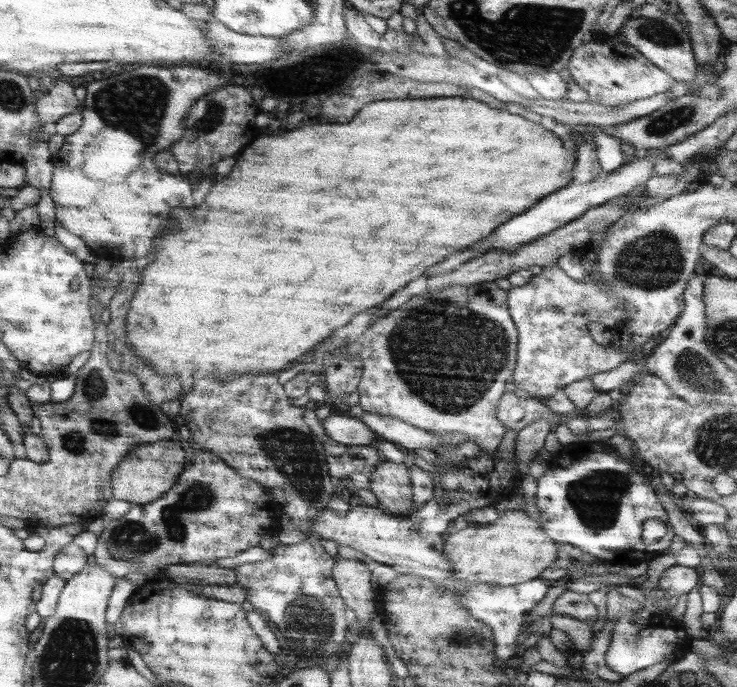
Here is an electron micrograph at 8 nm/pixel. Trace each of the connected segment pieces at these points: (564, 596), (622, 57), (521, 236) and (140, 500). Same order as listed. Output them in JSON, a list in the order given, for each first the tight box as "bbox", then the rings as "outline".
[{"bbox":[550,590,598,628],"outline":[[[570,590],[561,592],[555,598],[550,610],[553,610],[552,614],[566,614],[571,618],[585,622],[590,628],[593,627],[598,617],[597,609],[587,599],[586,594],[577,594]]]},{"bbox":[566,38,675,108],"outline":[[[610,38],[605,43],[595,43],[590,39],[573,49],[566,69],[581,90],[587,93],[589,104],[599,104],[603,108],[617,108],[617,104],[627,104],[669,90],[675,83],[671,76],[661,72],[644,56],[641,56],[627,42]]]},{"bbox":[489,155,652,250],"outline":[[[643,155],[641,158],[634,157],[633,160],[621,165],[619,169],[611,173],[600,173],[589,182],[578,185],[571,184],[571,186],[565,184],[565,187],[561,187],[557,192],[553,192],[553,194],[545,196],[543,200],[539,200],[527,212],[521,212],[519,216],[513,216],[503,226],[499,226],[499,230],[491,238],[489,250],[509,249],[509,247],[515,247],[546,235],[553,229],[559,228],[566,222],[581,216],[588,208],[605,204],[609,200],[625,196],[627,192],[641,187],[652,174],[651,159]]]},{"bbox":[112,440,186,504],"outline":[[[179,440],[163,441],[161,443],[146,443],[133,448],[126,458],[123,458],[112,475],[114,498],[126,500],[130,504],[147,504],[164,496],[179,480],[186,470],[185,450]]]}]

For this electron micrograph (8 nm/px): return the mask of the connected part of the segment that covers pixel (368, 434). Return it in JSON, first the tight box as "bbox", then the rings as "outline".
{"bbox":[321,413,376,447],"outline":[[[332,413],[321,423],[328,439],[346,447],[373,446],[376,440],[376,435],[356,417]]]}

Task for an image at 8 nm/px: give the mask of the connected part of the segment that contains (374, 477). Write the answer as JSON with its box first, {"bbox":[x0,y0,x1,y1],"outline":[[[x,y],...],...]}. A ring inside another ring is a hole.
{"bbox":[368,460,414,516],"outline":[[[386,460],[375,464],[369,473],[368,489],[385,515],[403,516],[414,510],[408,468],[403,463]]]}

